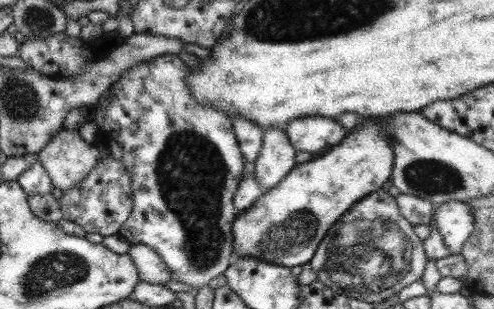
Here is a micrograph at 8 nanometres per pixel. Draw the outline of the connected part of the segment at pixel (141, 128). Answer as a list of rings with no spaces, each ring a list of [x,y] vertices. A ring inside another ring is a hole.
[[[170,53],[139,62],[137,66],[124,70],[119,78],[111,84],[110,89],[108,88],[110,101],[108,101],[105,116],[101,117],[98,103],[96,103],[92,107],[94,114],[91,120],[97,124],[96,142],[104,143],[109,155],[118,159],[126,167],[126,172],[130,174],[132,208],[128,218],[120,225],[117,233],[130,245],[143,244],[149,246],[164,261],[166,268],[169,270],[169,280],[198,288],[206,286],[208,281],[215,276],[220,276],[236,259],[232,248],[231,223],[235,222],[239,211],[234,208],[232,197],[238,183],[243,179],[241,174],[244,162],[233,133],[230,118],[217,108],[210,108],[207,104],[201,104],[201,102],[196,102],[193,99],[191,92],[189,92],[183,81],[188,71],[189,69],[184,65],[184,62]]]

